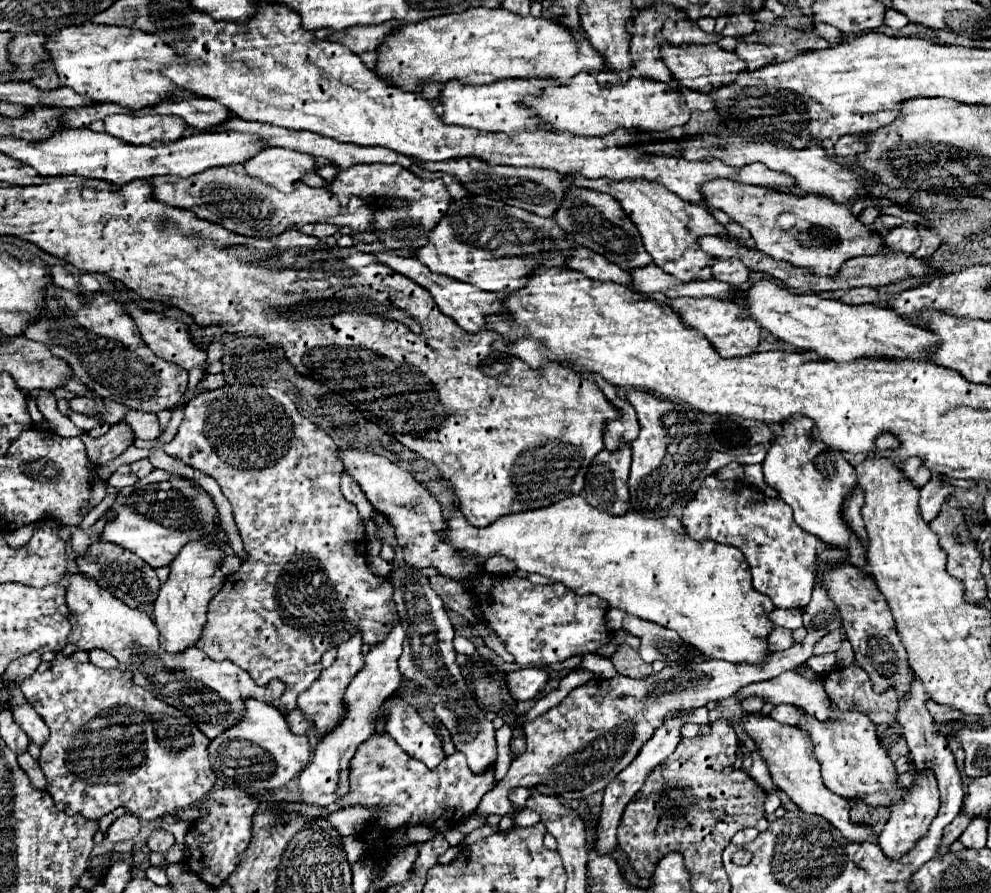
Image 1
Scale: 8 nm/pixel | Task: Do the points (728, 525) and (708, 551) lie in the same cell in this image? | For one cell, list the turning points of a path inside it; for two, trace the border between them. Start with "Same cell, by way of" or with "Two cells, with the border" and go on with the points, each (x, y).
Two cells, with the border (681, 522), (683, 531), (686, 531), (686, 534), (692, 540), (697, 540), (698, 542), (713, 540), (720, 544), (739, 548), (749, 564)

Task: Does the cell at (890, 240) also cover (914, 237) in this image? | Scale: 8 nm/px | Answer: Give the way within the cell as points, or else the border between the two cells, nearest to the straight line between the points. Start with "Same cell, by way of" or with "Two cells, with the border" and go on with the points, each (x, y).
Same cell, by way of (903, 230)

